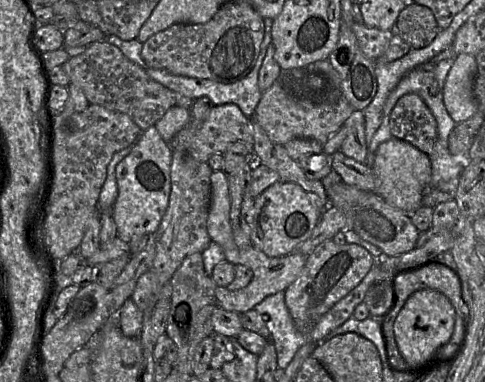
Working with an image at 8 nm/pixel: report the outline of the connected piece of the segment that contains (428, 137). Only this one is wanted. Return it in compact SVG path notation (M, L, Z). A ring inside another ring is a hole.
M405 94L391 110L389 128L393 135L429 155L437 140L436 120L417 94Z

